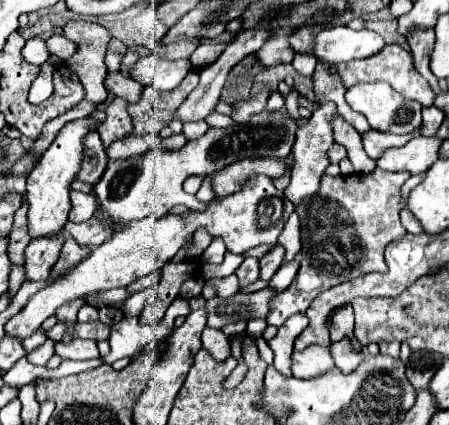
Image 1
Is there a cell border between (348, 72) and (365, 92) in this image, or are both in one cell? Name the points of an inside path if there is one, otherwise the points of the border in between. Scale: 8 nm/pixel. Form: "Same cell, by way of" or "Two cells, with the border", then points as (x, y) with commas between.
Two cells, with the border (347, 90), (358, 83), (386, 82), (406, 99), (417, 101), (423, 106)

